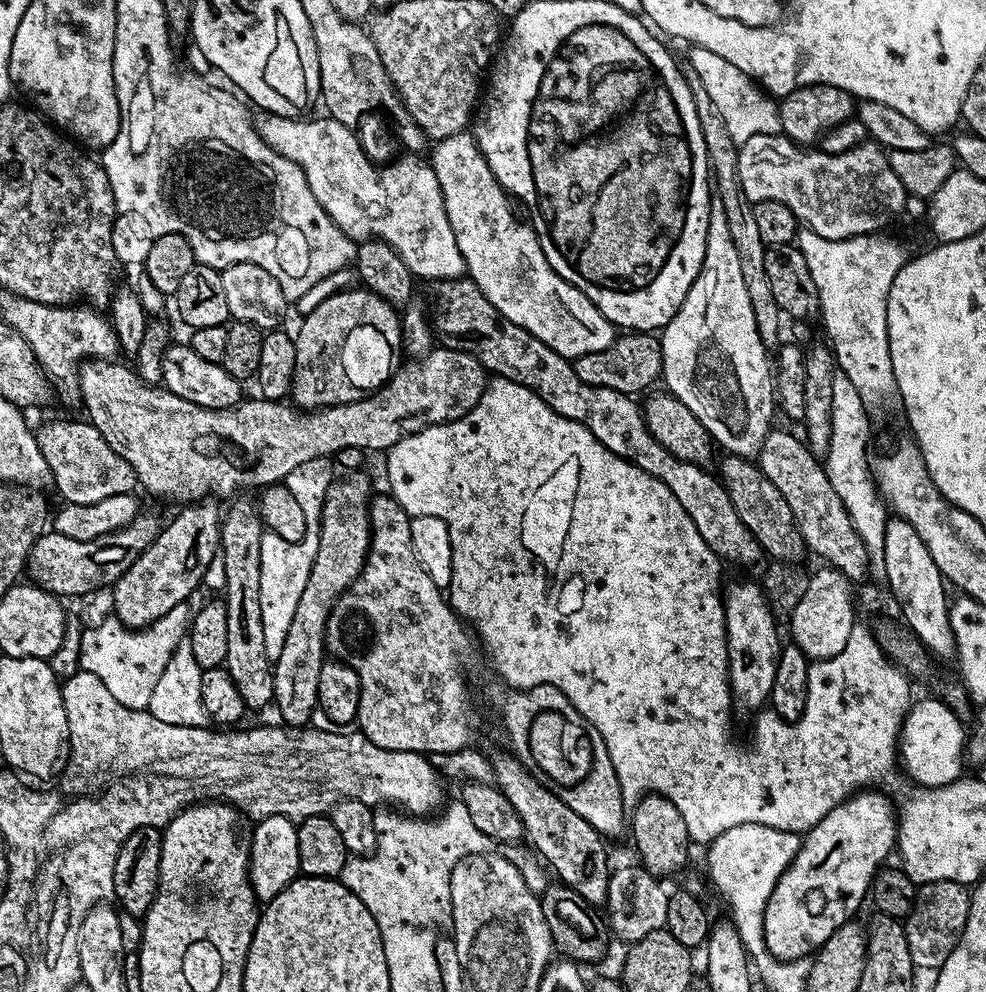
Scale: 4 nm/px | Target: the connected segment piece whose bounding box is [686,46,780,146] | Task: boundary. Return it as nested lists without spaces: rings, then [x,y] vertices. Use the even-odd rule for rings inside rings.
[[[689,47],[687,67],[698,74],[702,86],[706,86],[706,94],[710,94],[710,102],[714,102],[714,110],[726,122],[726,130],[730,130],[730,138],[736,145],[746,143],[755,136],[774,136],[780,132],[780,109],[777,101],[765,92],[751,76],[744,76],[738,66],[726,62],[719,54],[713,54],[705,48]]]

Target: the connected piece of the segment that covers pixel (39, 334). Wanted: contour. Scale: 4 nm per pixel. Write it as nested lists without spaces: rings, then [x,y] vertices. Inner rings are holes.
[[[15,296],[12,304],[8,304],[5,321],[15,332],[22,334],[22,338],[26,338],[44,375],[64,392],[77,387],[78,369],[85,360],[110,360],[118,352],[116,332],[109,317],[84,302],[43,304]]]

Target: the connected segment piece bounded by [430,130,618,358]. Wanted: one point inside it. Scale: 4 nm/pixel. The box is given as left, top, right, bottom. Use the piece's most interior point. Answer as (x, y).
(503, 256)

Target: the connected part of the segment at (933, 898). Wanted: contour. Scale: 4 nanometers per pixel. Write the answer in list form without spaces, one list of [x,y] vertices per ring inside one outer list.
[[[943,880],[919,885],[916,901],[903,921],[910,958],[917,969],[938,970],[950,958],[950,950],[960,940],[970,910],[970,892],[965,885]]]

